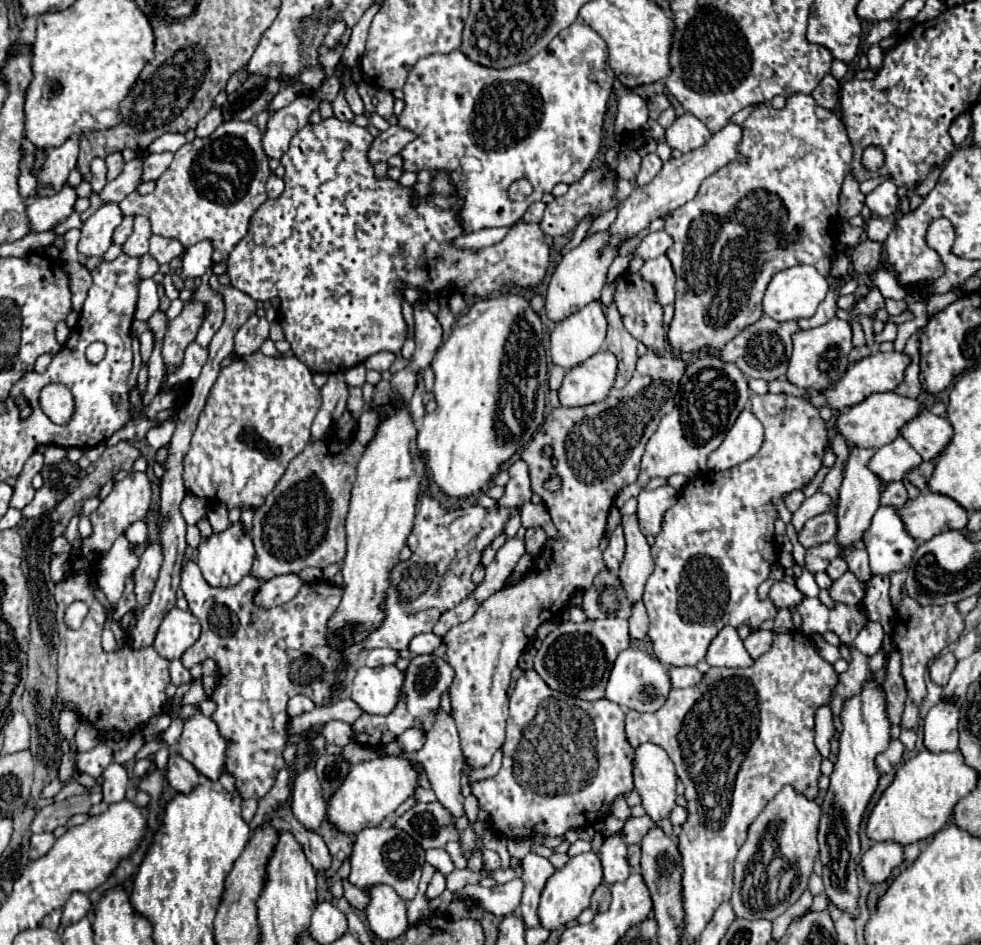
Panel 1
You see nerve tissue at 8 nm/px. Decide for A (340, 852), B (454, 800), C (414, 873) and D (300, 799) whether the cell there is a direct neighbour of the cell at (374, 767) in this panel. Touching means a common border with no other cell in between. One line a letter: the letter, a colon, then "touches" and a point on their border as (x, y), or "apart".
A: touches (337, 828)
B: touches (401, 757)
C: touches (368, 827)
D: touches (323, 809)

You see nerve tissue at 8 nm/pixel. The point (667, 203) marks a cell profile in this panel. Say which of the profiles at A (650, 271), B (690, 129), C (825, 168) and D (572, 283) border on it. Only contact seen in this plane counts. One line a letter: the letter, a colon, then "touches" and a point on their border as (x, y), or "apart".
A: apart
B: touches (699, 146)
C: touches (712, 173)
D: touches (608, 240)

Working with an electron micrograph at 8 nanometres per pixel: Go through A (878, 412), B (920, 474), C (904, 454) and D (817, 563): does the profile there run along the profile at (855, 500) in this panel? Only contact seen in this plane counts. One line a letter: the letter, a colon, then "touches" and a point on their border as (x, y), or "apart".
A: touches (862, 447)
B: apart
C: touches (871, 470)
D: touches (837, 544)

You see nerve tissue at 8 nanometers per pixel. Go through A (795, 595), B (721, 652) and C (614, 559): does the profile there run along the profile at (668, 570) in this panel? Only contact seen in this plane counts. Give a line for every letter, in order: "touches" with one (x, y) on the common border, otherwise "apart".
A: touches (772, 602)
B: touches (715, 636)
C: apart

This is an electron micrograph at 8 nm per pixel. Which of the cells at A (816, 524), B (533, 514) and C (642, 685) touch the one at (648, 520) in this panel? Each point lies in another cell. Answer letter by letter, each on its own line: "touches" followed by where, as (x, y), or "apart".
A: apart
B: apart
C: apart

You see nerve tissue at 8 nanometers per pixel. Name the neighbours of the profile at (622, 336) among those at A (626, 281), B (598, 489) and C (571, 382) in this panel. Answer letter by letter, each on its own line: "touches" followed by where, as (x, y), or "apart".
A: touches (623, 323)
B: touches (629, 378)
C: touches (616, 362)

